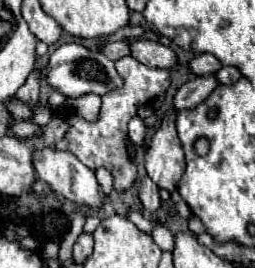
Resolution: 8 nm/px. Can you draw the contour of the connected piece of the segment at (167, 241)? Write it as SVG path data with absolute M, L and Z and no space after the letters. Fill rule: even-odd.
M160 220L152 222L152 238L162 250L172 250L174 248L174 236Z

